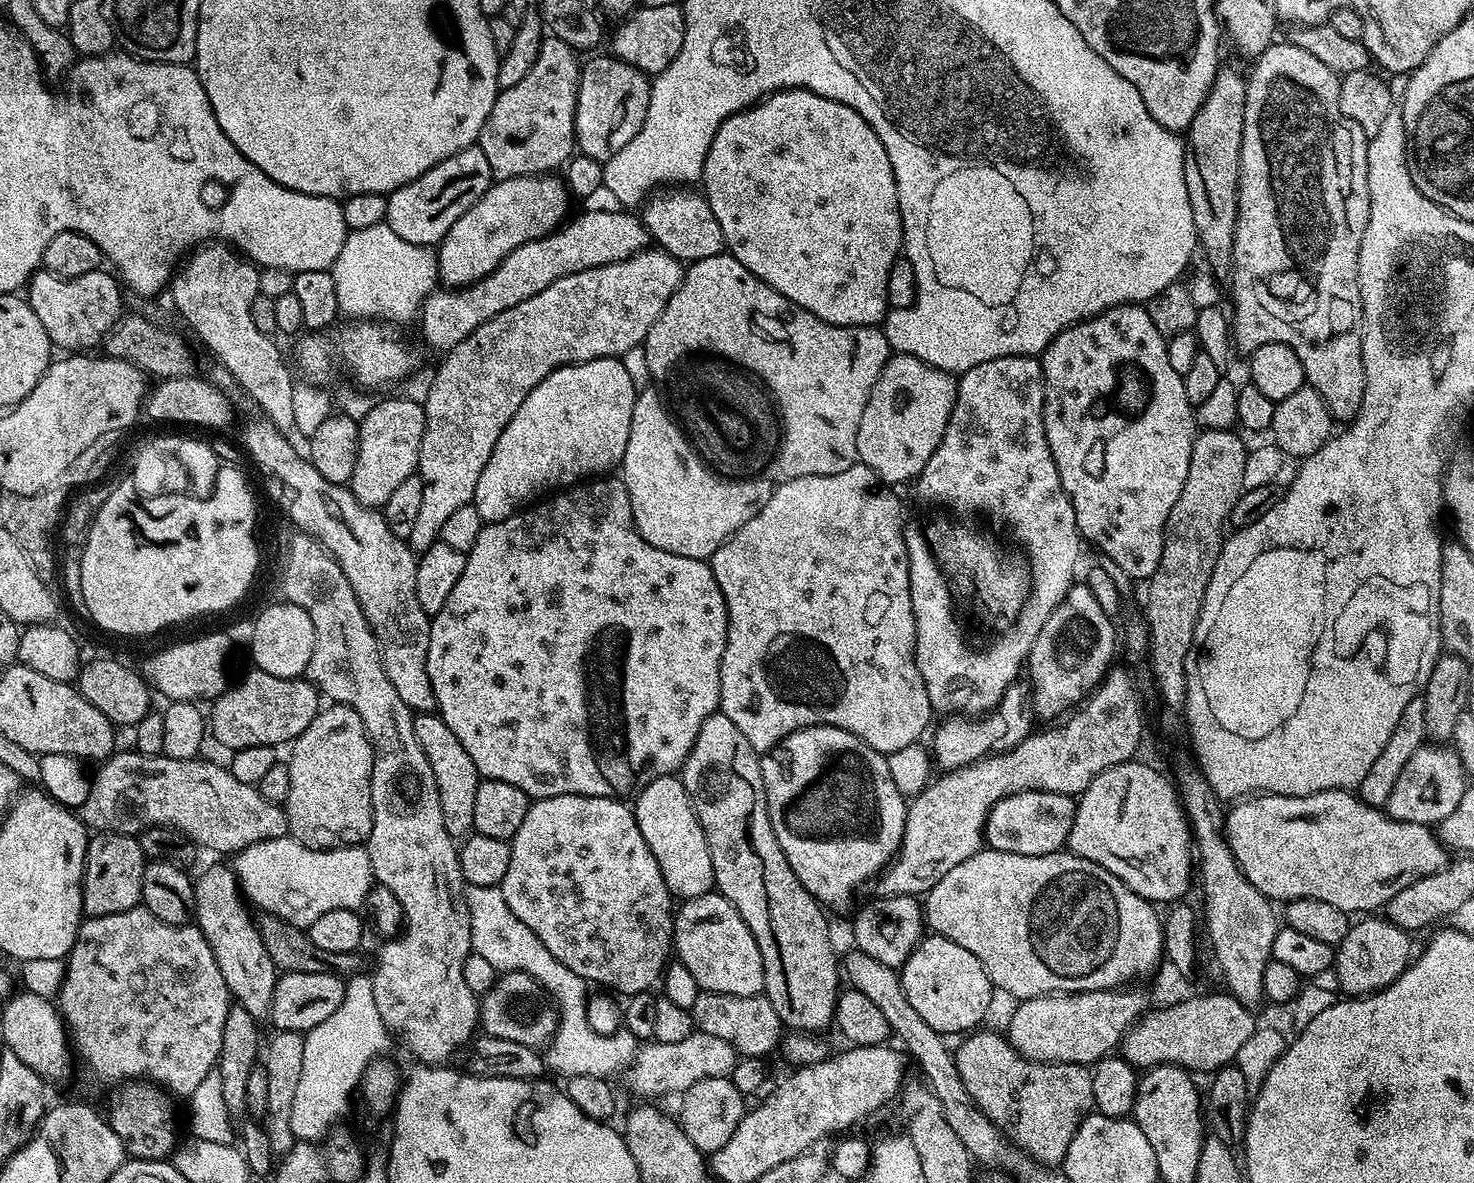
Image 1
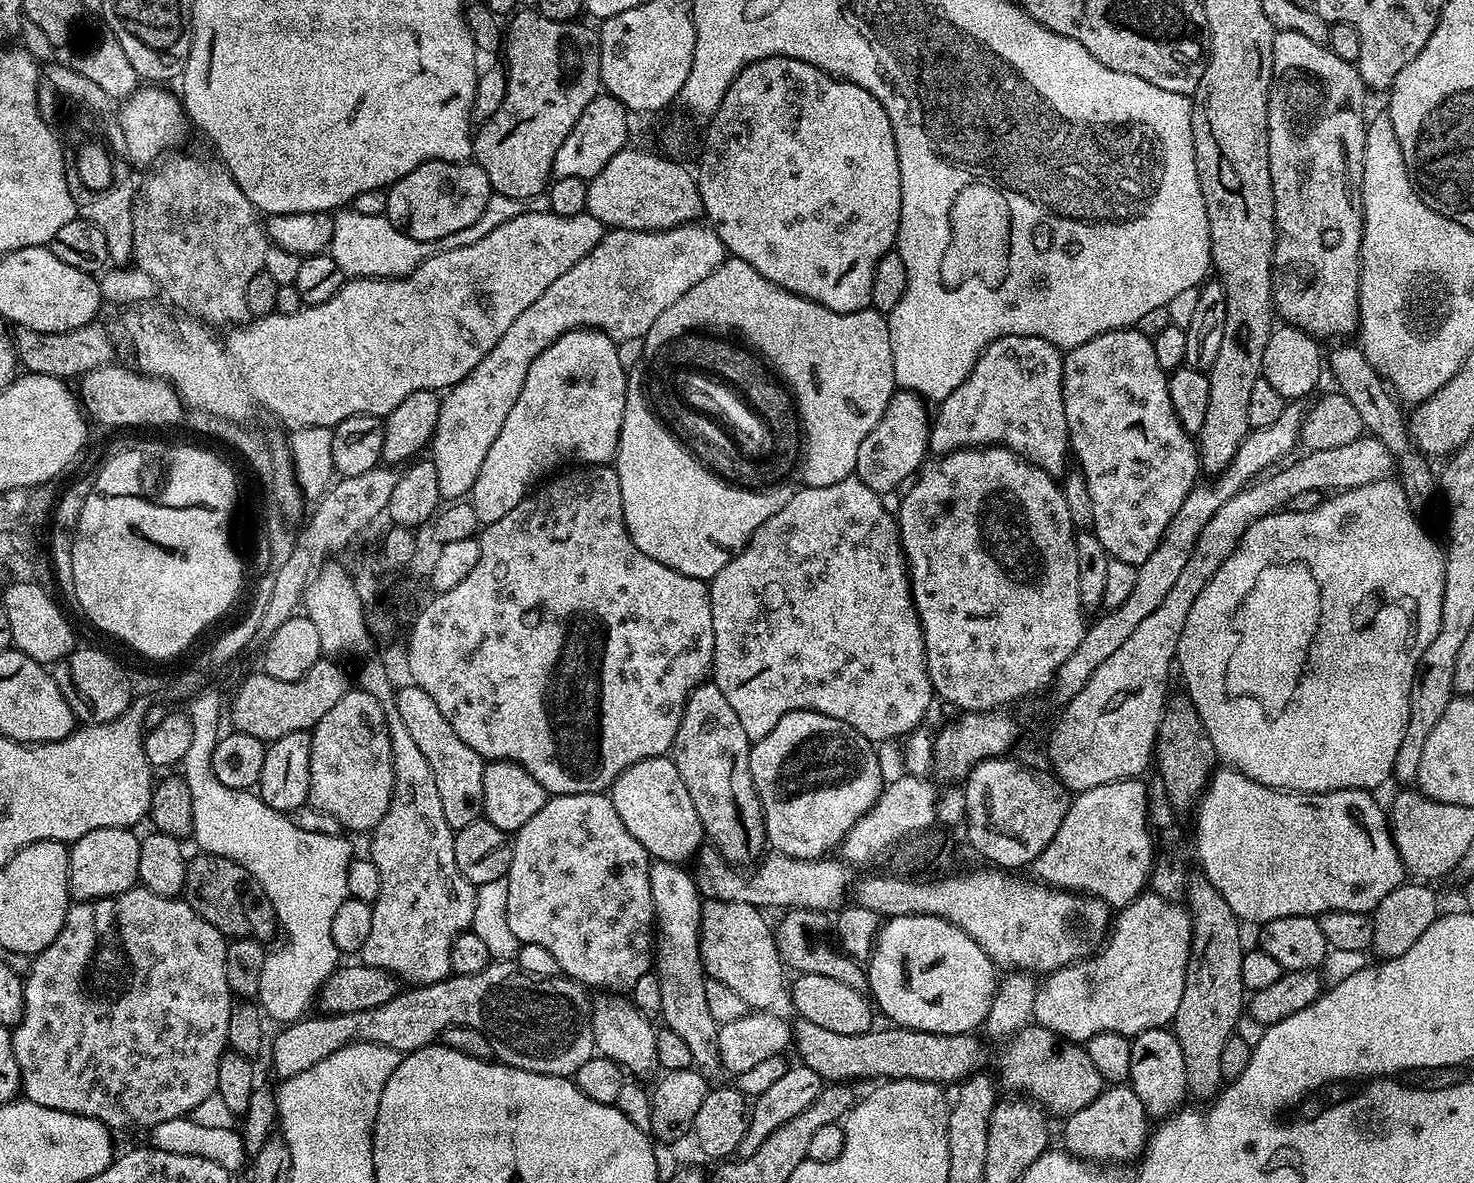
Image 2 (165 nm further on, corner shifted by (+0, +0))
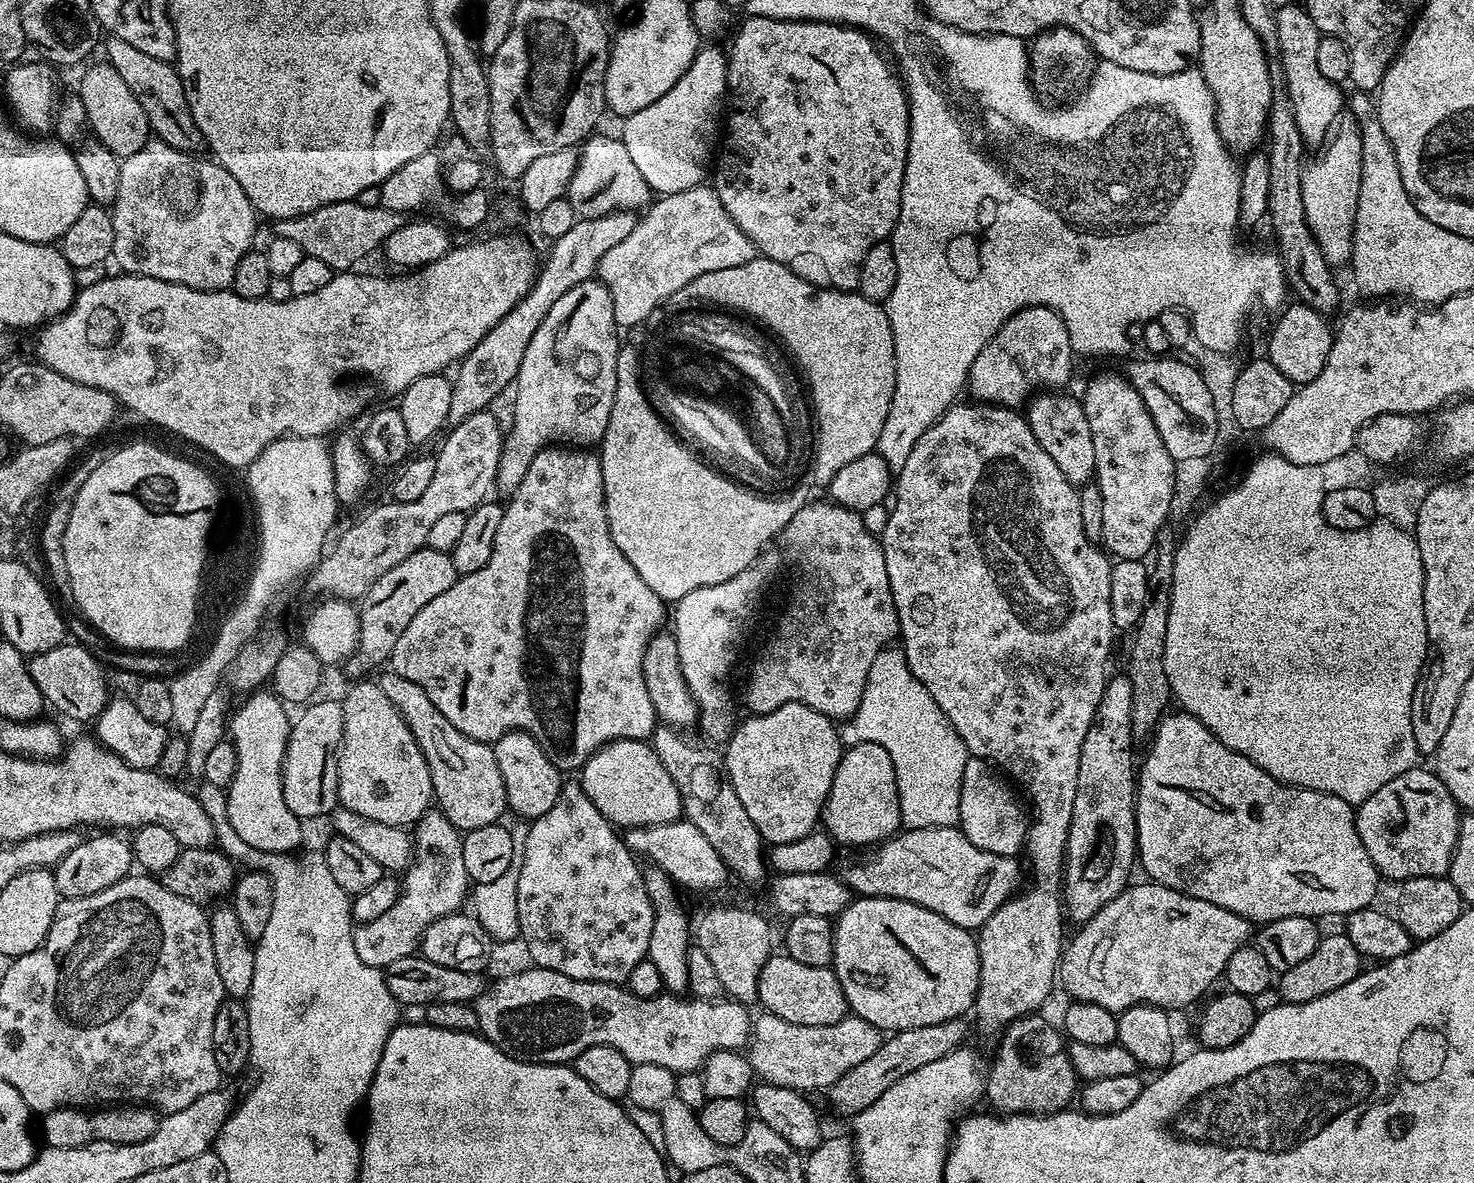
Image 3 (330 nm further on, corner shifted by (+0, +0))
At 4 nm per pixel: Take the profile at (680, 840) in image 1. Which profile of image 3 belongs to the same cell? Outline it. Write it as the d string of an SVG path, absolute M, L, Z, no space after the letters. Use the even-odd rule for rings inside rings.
M611 740L584 764L578 783L590 802L620 830L674 822L683 813L678 787L648 740Z

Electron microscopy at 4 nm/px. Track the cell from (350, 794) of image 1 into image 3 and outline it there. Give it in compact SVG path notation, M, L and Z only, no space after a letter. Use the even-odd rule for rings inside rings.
M364 680L356 684L345 696L344 705L344 740L340 743L340 761L338 762L338 794L339 803L343 807L354 810L354 814L362 814L366 818L374 818L374 822L386 822L386 826L408 828L433 807L432 779L430 766L426 766L426 758L402 714L390 706L390 698L382 694L379 683Z

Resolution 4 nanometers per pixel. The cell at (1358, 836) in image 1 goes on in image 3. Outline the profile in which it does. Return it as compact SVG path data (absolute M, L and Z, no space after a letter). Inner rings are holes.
M1183 710L1169 711L1160 720L1160 725L1152 733L1147 745L1148 753L1144 761L1139 761L1136 777L1136 846L1138 864L1148 875L1149 881L1164 884L1170 890L1178 890L1190 898L1202 898L1202 902L1214 902L1214 906L1222 906L1250 922L1257 920L1263 926L1270 920L1287 916L1340 916L1346 918L1354 910L1362 910L1373 903L1376 887L1382 884L1382 877L1377 872L1374 862L1370 862L1370 854L1366 854L1366 846L1362 846L1362 838L1358 838L1356 814L1353 805L1342 802L1342 798L1334 798L1334 794L1326 794L1309 788L1294 788L1290 784L1282 784L1275 780L1266 770L1262 770L1250 758L1230 750L1198 718Z

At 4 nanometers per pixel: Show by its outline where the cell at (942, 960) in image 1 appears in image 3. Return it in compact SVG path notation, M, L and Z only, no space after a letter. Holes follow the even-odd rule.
M861 896L853 899L834 920L831 967L846 994L851 1015L857 1016L891 1034L907 1028L934 1026L935 1023L959 1020L976 1002L980 985L980 959L977 937L969 929L954 926L946 918L914 902Z

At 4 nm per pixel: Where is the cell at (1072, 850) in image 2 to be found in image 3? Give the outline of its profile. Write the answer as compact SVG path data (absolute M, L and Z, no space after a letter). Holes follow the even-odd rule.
M959 827L910 828L875 849L872 861L852 864L842 879L857 897L881 896L914 902L950 922L978 930L1021 887L1016 856L999 856L974 846Z

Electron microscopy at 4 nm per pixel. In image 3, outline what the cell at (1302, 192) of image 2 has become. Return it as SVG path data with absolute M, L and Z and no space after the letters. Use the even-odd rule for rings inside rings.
M1288 4L1285 8L1277 7L1275 9L1275 18L1277 24L1278 36L1278 61L1284 67L1285 82L1289 90L1290 100L1293 103L1294 119L1298 124L1298 130L1301 131L1301 138L1305 145L1320 146L1333 135L1338 121L1346 108L1346 96L1343 96L1341 85L1330 82L1330 78L1318 71L1318 42L1320 41L1321 32L1318 26L1314 26L1314 18L1310 18L1307 7L1296 4Z

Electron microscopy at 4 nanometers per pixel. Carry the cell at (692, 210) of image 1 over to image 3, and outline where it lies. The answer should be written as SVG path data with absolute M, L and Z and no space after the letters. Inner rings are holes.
M593 134L579 149L580 161L568 187L567 200L572 203L577 217L589 220L611 212L636 212L653 199L652 187L642 178L638 166L626 154L623 140L612 136Z

